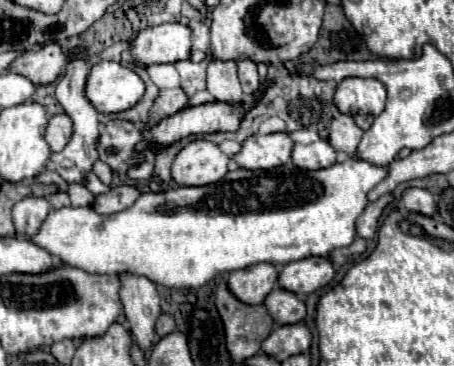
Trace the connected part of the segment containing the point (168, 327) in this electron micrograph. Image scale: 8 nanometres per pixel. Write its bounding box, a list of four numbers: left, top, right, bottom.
[155,314,175,336]

